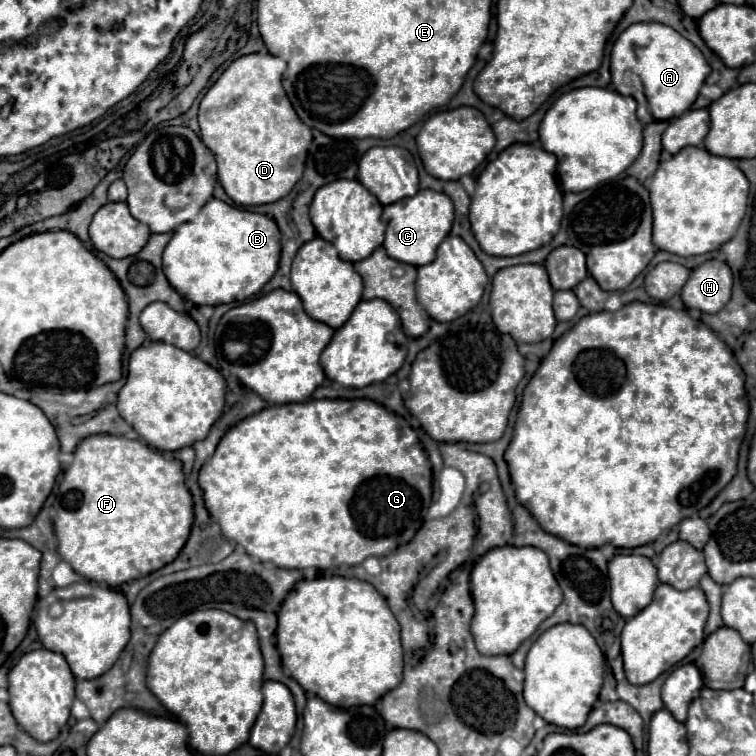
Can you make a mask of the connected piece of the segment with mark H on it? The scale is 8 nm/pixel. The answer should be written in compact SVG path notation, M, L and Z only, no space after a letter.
M707 260L697 266L681 290L687 308L697 308L707 314L719 312L731 298L733 272L727 262Z

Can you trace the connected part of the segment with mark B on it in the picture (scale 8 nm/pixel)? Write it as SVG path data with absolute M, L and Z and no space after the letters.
M211 198L195 220L181 224L163 254L165 276L193 304L223 304L257 294L275 274L281 254L281 232L273 218Z

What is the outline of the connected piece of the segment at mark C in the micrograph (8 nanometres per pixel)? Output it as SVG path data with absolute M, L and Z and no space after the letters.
M419 190L411 198L403 198L401 202L385 206L381 220L387 222L387 232L385 232L385 242L383 242L387 254L411 266L423 266L423 264L433 262L437 246L443 242L443 238L451 230L453 202L443 192Z

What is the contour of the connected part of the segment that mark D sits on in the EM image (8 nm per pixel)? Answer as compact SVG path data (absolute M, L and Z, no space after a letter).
M269 52L241 56L231 62L199 104L201 140L215 152L219 182L227 196L241 206L281 200L305 168L313 136L311 128L297 118L281 86L283 72L285 60Z

